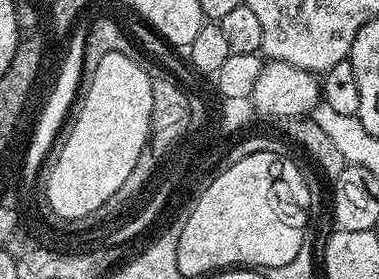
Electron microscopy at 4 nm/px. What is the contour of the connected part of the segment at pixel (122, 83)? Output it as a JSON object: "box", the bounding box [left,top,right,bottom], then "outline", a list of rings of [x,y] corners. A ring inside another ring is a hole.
{"box":[45,53,153,220],"outline":[[[123,53],[107,54],[95,68],[91,87],[80,96],[81,108],[71,119],[73,128],[45,183],[48,210],[63,220],[95,213],[95,209],[99,209],[127,180],[149,141],[153,79],[137,62],[136,58]]]}

